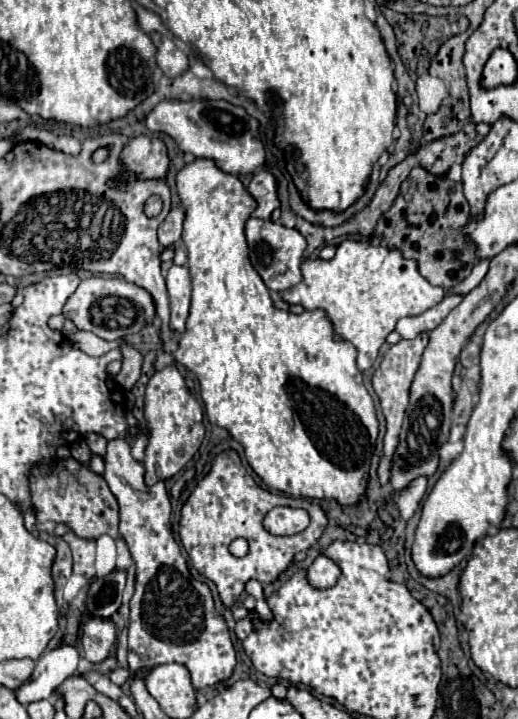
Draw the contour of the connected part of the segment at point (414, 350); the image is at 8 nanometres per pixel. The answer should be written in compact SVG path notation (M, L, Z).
M419 333L415 339L401 339L399 343L391 345L389 351L383 355L383 361L381 365L377 367L375 375L373 375L373 389L379 397L379 403L381 403L381 411L385 415L385 421L387 421L387 429L385 429L385 437L383 437L383 457L379 461L379 467L377 467L377 475L379 475L379 483L381 485L387 485L389 481L389 471L391 471L391 457L395 453L395 445L397 445L397 435L399 435L399 429L401 429L401 421L403 421L403 413L405 413L405 407L407 407L407 389L411 387L411 381L419 369L419 361L421 361L421 355L423 355L423 349L427 347L427 333Z

